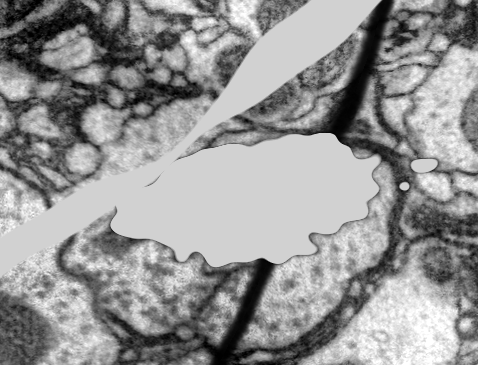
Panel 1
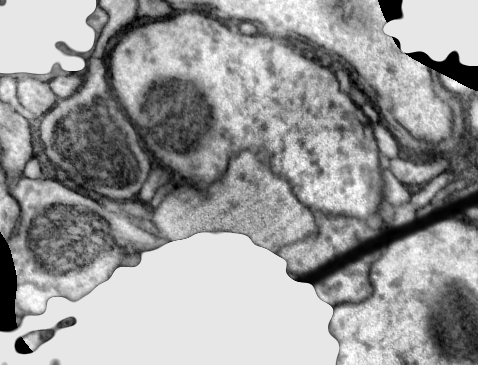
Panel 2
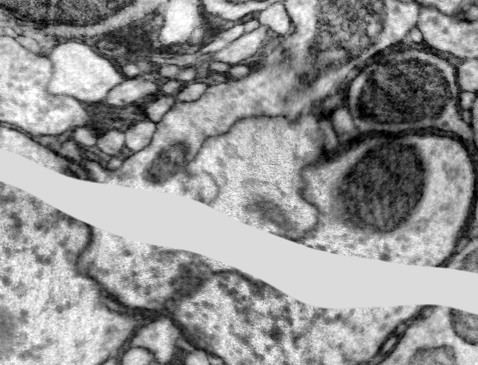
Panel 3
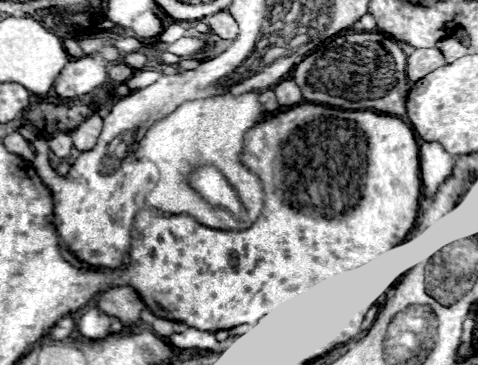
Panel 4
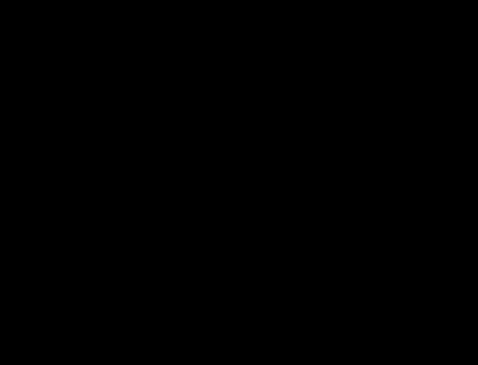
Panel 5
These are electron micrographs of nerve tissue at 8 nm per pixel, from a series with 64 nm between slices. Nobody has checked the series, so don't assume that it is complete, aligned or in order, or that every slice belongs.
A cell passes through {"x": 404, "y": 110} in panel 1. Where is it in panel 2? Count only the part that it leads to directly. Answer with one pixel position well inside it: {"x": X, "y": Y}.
{"x": 63, "y": 86}

